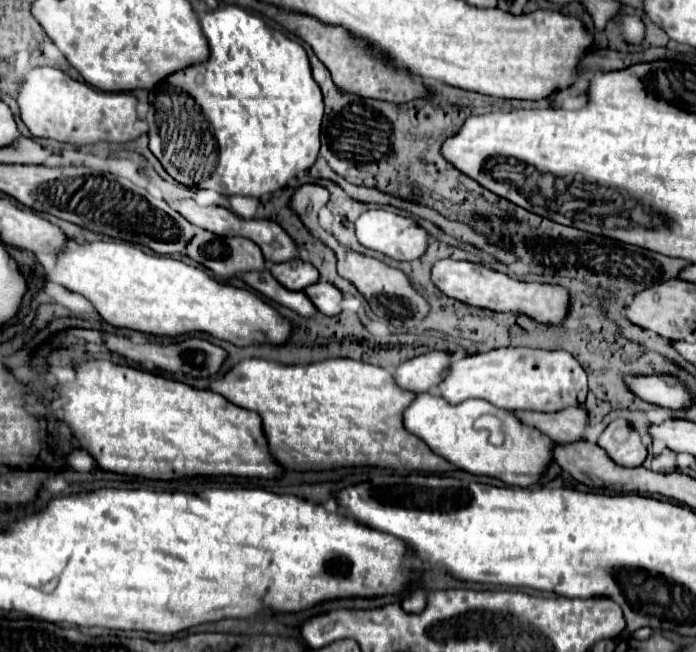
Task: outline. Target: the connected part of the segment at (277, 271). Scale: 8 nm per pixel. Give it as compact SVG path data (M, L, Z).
M302 258L272 264L270 272L288 290L304 290L306 286L318 282L318 270L310 262L304 262Z

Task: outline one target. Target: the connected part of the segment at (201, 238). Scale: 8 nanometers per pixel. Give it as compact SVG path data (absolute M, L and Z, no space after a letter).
M196 230L194 238L186 244L186 256L222 278L264 268L264 256L252 240L216 236L208 230Z

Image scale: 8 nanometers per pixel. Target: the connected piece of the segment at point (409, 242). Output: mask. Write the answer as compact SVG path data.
M368 210L356 220L358 242L370 250L382 252L394 260L414 260L420 258L428 248L428 232L418 226L412 218L398 216L386 210Z

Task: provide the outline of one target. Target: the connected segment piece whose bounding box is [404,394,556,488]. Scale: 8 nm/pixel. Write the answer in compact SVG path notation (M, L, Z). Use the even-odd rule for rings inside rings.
M418 394L416 402L404 412L404 426L412 434L422 438L434 450L434 454L446 458L454 466L470 474L492 476L502 480L504 484L520 488L536 484L548 472L548 464L552 462L552 450L556 444L538 428L520 422L512 412L496 408L484 400L464 400L462 404L450 404L444 398L436 398L432 394ZM482 414L494 414L504 422L506 440L502 446L492 446L488 442L488 430L474 428L474 420Z

